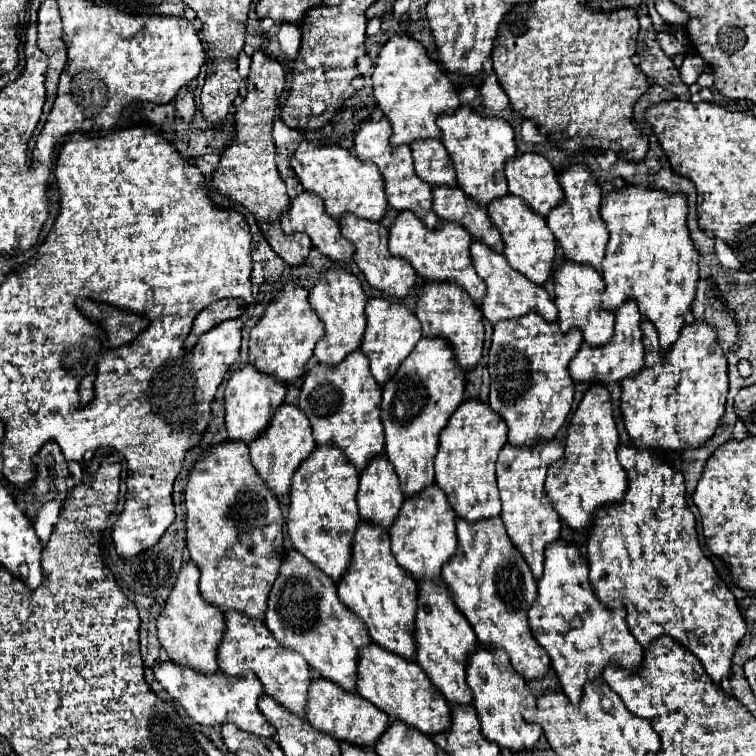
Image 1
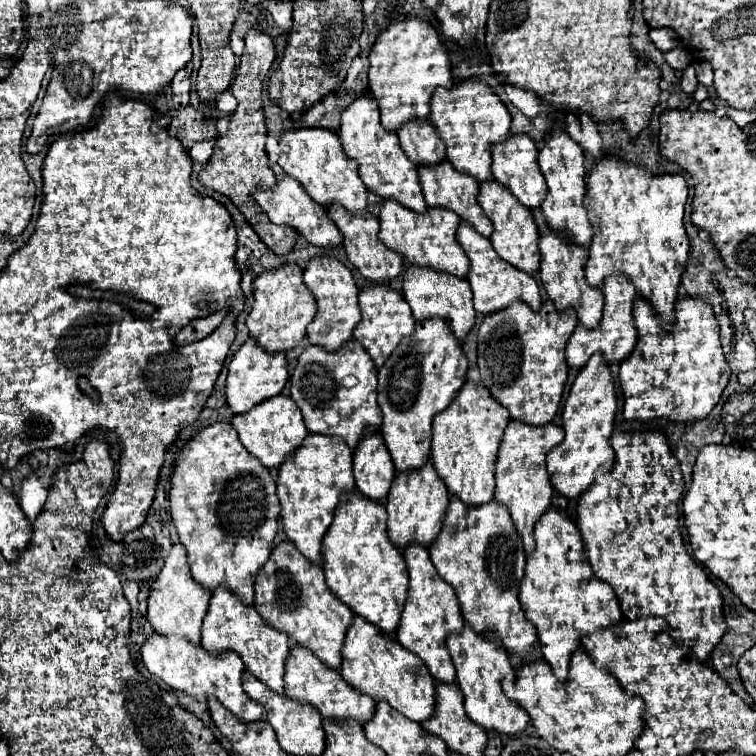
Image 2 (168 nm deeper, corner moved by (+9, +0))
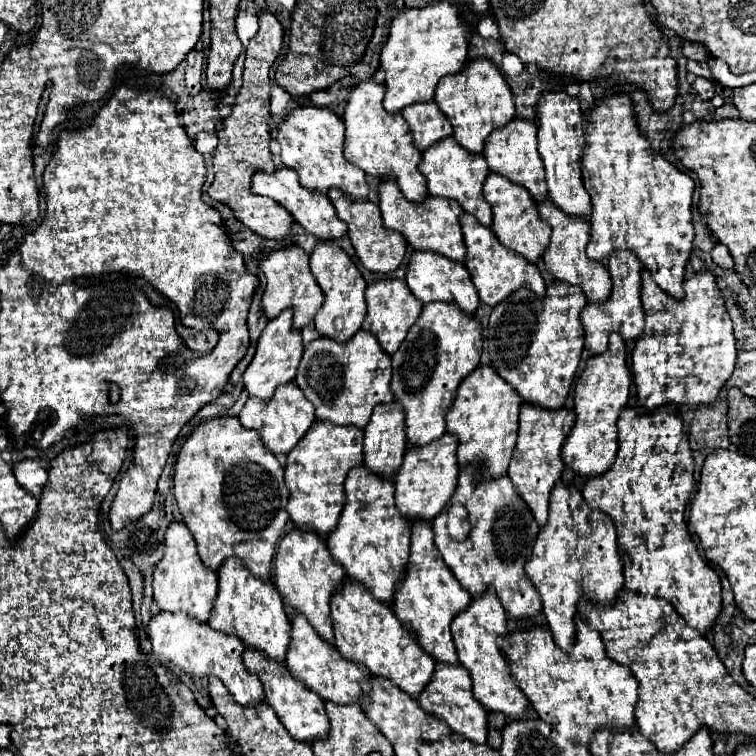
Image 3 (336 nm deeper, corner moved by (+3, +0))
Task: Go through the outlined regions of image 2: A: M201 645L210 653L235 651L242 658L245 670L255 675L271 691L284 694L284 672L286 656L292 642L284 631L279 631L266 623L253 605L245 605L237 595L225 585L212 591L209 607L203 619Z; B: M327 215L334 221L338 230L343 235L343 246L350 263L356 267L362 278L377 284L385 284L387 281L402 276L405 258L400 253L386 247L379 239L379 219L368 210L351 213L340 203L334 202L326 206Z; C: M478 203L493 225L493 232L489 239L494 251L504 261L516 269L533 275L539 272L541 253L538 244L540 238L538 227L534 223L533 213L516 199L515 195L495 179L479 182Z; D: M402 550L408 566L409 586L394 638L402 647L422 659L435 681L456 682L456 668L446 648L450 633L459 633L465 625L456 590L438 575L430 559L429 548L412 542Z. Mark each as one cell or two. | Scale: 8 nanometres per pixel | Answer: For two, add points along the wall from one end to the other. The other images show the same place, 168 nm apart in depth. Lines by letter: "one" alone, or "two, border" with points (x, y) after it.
A: one
B: one
C: one
D: one

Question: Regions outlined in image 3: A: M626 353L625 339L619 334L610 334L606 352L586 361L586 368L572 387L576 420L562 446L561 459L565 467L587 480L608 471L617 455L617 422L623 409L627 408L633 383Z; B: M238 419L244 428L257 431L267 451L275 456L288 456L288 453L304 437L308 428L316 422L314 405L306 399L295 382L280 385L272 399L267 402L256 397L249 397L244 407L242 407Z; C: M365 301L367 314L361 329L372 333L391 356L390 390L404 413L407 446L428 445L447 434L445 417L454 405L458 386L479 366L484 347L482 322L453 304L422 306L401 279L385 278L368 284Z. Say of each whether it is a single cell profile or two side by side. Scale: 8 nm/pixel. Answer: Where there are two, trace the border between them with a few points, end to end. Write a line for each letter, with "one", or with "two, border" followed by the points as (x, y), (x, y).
A: one
B: one
C: two, border (423, 306), (421, 312), (407, 330), (399, 347), (391, 356)

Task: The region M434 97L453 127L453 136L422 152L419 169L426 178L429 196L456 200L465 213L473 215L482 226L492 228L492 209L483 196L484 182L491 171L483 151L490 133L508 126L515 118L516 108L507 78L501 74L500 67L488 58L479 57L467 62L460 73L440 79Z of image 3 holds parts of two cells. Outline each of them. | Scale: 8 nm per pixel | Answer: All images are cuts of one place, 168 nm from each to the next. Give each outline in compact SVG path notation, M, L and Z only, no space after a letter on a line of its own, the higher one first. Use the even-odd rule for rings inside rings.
M488 58L474 59L467 62L460 73L444 76L437 83L434 97L453 127L453 138L468 153L483 154L490 133L508 126L515 118L516 108L507 78Z
M448 136L422 152L419 169L426 178L429 196L456 200L465 213L473 215L482 226L492 228L492 209L483 196L484 182L491 173L484 154L468 153L453 136Z

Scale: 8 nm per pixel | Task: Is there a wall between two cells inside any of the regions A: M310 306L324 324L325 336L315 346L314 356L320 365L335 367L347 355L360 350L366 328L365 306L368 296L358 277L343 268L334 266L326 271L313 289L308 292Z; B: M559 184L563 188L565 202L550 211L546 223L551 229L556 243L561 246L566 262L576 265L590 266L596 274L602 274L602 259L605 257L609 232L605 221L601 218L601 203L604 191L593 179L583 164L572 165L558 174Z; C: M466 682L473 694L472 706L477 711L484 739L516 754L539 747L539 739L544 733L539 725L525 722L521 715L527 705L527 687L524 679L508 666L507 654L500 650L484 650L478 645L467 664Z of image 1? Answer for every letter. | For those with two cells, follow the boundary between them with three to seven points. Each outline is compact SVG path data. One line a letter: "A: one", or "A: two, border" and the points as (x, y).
A: one
B: one
C: one

